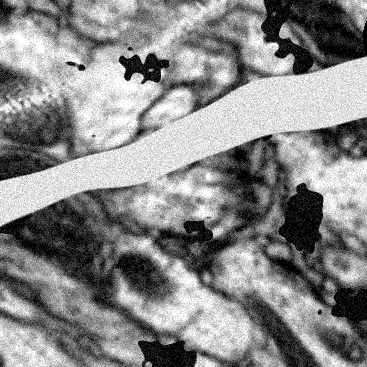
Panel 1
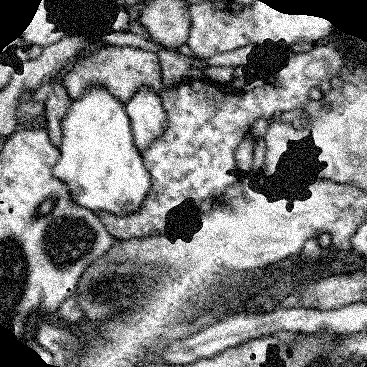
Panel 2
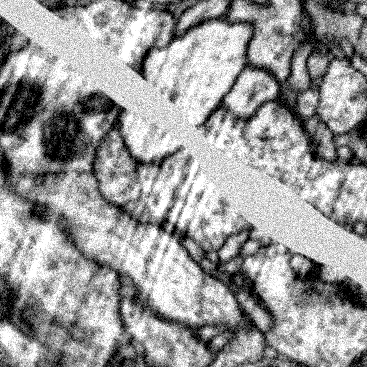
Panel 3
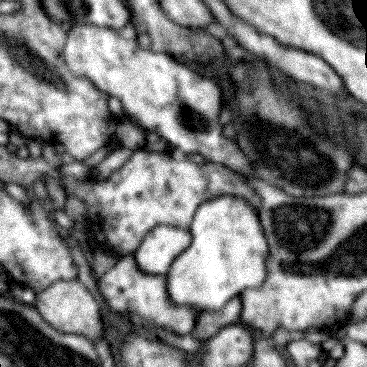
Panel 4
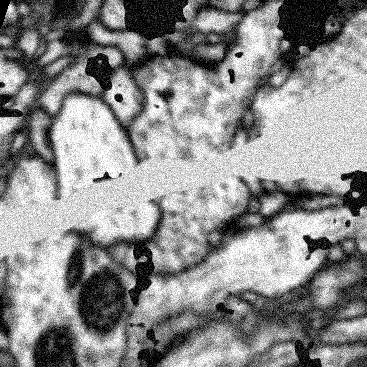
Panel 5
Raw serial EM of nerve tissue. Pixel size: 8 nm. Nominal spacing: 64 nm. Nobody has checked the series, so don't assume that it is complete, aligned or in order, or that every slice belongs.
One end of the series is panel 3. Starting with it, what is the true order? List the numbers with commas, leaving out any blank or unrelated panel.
3, 5, 2, 4, 1

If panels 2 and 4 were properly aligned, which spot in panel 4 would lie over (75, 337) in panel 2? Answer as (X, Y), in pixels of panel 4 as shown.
(362, 159)

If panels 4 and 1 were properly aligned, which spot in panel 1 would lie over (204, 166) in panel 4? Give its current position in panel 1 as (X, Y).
(131, 220)

